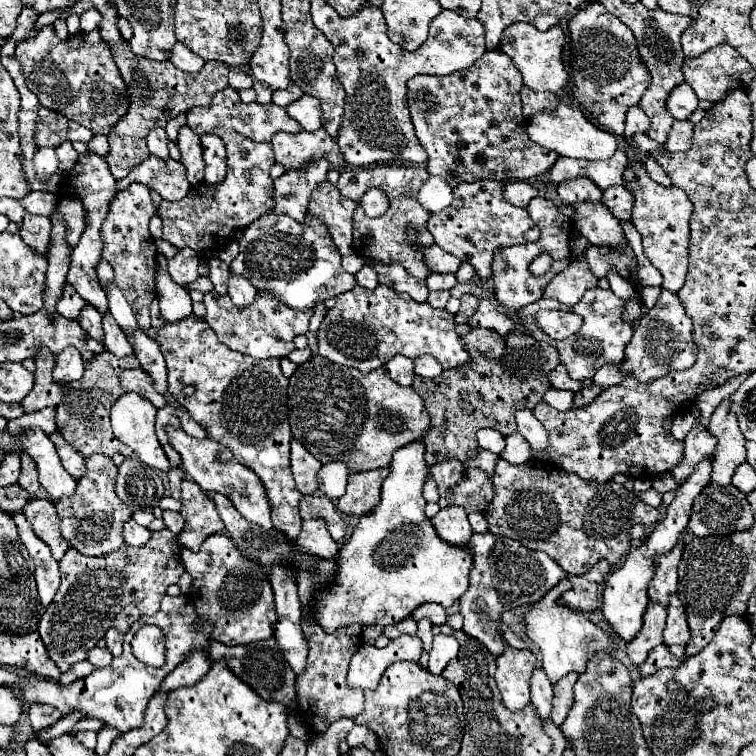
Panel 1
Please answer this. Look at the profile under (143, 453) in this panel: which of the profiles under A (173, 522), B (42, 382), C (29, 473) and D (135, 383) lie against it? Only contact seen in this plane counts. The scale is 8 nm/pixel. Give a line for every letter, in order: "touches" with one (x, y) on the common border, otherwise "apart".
A: apart
B: touches (112, 428)
C: apart
D: touches (142, 397)

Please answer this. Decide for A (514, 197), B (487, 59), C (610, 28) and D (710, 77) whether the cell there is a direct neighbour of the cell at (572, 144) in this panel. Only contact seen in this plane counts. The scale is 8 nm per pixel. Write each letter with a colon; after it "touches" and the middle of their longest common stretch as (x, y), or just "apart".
A: apart
B: touches (538, 143)
C: touches (607, 131)
D: apart

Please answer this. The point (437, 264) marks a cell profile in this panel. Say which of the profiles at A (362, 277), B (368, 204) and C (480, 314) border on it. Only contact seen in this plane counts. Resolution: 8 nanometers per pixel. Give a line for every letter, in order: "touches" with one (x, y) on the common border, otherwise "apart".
A: apart
B: apart
C: apart

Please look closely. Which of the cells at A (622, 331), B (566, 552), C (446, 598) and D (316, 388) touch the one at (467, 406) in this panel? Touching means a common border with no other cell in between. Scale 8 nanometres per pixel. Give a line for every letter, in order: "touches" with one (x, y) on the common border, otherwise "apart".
A: touches (556, 351)
B: touches (495, 468)
C: touches (424, 453)
D: touches (425, 408)

